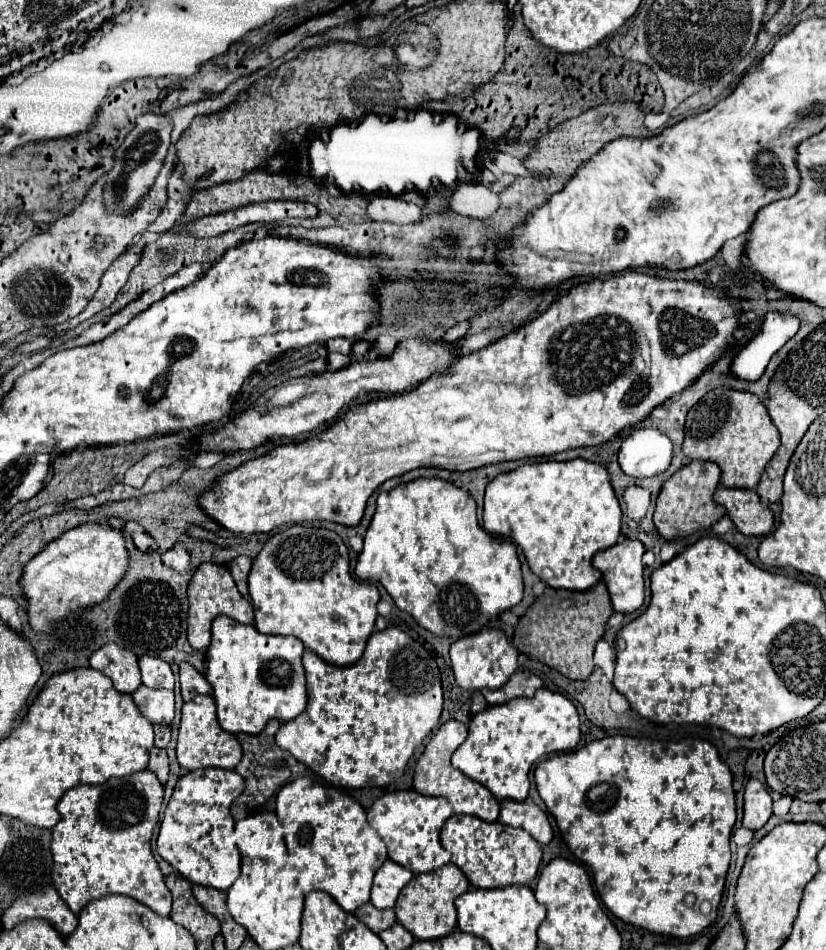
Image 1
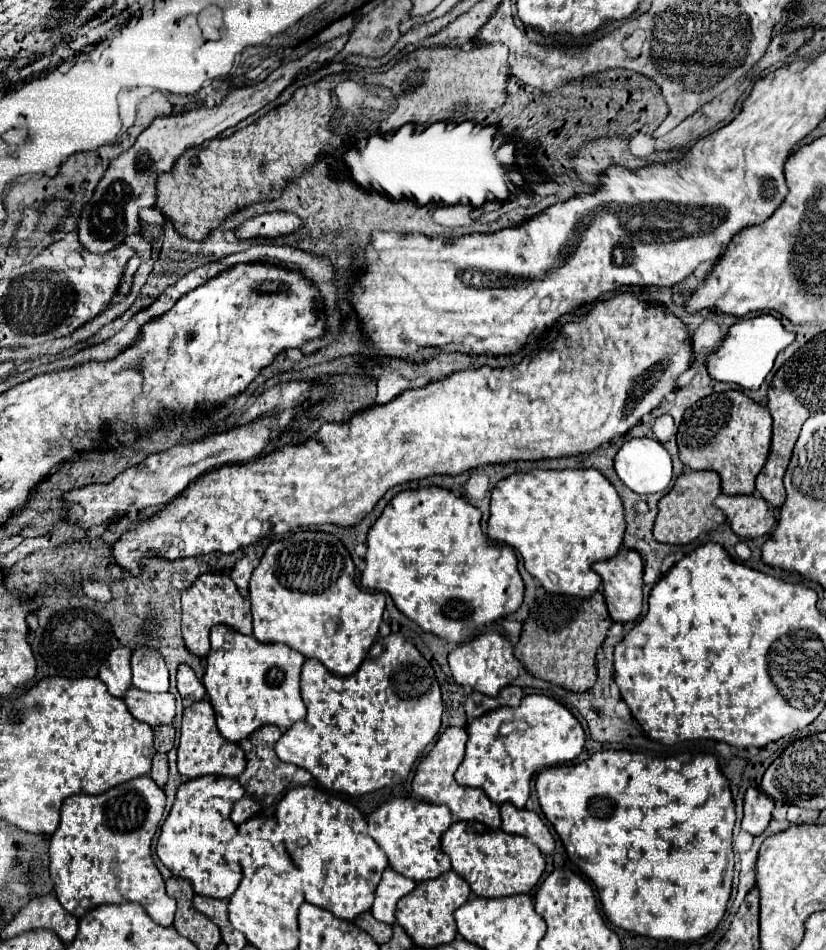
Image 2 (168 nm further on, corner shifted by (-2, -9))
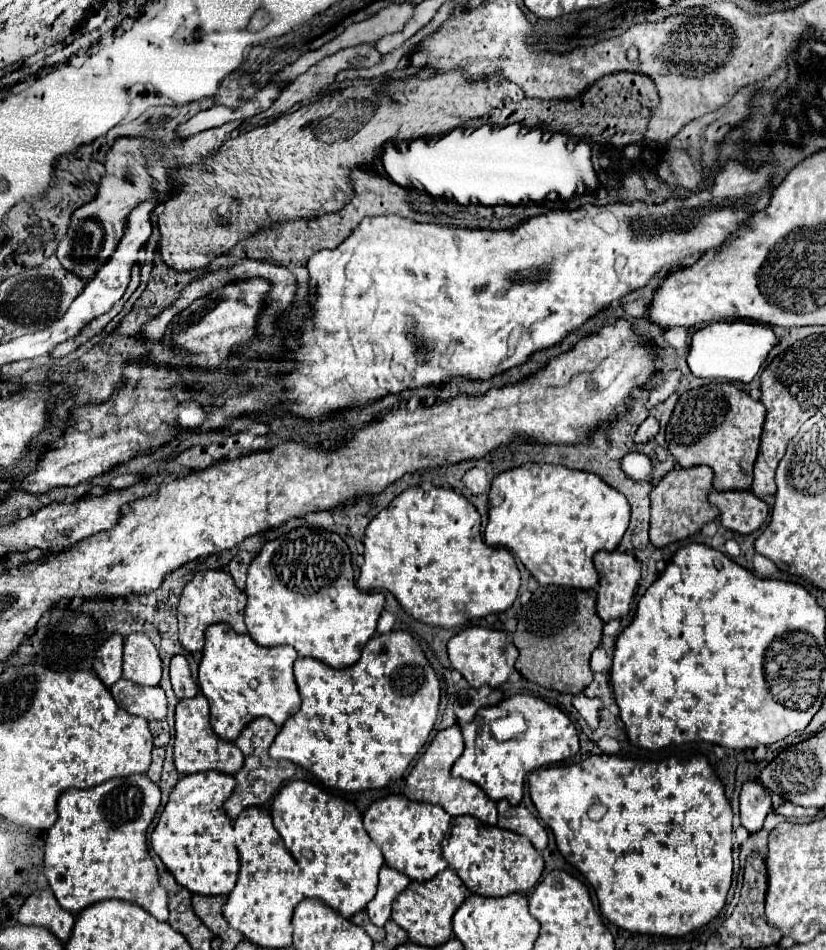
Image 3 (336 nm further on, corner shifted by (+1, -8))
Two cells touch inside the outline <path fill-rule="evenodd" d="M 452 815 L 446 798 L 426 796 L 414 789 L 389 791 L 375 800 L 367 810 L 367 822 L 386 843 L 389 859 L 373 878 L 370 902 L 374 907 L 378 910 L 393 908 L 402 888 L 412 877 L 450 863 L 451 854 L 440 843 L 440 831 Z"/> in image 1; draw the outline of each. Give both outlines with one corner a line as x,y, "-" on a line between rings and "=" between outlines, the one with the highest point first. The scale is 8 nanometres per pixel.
414,789
389,791
367,810
367,822
386,843
389,859
414,875
432,872
449,864
451,854
440,843
440,831
453,811
446,798
426,796
=
391,859
385,860
373,878
371,904
378,910
393,908
402,888
405,888
414,876
413,872
410,872
405,866
397,864

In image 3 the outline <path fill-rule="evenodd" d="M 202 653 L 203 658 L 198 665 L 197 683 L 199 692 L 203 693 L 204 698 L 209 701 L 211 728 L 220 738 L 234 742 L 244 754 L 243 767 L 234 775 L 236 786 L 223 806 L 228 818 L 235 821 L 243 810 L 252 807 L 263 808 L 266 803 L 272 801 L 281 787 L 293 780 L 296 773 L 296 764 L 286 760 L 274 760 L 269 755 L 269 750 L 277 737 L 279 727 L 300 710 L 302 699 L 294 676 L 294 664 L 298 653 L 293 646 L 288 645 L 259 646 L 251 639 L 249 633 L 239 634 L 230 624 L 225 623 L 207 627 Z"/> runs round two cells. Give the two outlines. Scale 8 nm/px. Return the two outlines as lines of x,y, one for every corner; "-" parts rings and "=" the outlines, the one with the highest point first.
218,623
207,627
202,653
203,658
198,665
197,683
199,692
209,701
211,728
220,738
234,742
245,726
259,717
269,718
279,728
299,712
302,699
294,676
294,664
298,653
293,646
259,646
251,639
249,633
239,634
230,624
=
259,717
245,726
238,738
234,740
234,744
244,754
244,764
241,770
238,770
237,774
234,775
236,786
223,806
228,818
232,821
235,821
243,810
252,809
252,807
263,808
266,803
274,799
284,784
293,780
297,768
296,764
286,760
274,760
269,755
270,747
277,737
278,729
278,726
275,726
275,723
269,718

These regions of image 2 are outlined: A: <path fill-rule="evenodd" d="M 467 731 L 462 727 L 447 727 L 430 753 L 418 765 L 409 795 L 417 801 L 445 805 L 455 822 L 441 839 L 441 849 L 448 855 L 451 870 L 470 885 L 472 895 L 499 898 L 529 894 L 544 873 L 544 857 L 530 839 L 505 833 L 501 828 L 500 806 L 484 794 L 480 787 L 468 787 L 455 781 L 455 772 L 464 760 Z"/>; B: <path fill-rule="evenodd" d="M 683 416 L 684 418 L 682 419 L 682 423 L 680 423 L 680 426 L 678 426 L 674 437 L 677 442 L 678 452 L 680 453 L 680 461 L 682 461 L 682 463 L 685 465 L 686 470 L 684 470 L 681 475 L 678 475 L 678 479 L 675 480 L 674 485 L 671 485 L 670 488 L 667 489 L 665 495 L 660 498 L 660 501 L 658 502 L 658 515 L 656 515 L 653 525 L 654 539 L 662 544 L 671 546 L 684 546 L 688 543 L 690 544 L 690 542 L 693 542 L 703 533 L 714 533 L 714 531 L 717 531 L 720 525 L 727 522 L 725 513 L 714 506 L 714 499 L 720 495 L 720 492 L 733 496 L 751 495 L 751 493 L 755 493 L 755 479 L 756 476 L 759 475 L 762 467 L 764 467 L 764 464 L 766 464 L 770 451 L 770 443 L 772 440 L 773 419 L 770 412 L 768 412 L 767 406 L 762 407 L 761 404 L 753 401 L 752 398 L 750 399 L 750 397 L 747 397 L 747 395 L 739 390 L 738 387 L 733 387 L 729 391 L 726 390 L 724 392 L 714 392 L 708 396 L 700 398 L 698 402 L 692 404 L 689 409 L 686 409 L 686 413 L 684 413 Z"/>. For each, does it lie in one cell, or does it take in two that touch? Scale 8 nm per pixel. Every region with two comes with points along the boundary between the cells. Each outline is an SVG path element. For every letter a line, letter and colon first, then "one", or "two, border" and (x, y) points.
A: two, border (455, 821), (476, 820), (491, 828), (500, 828)
B: two, border (686, 469), (712, 470), (719, 477), (721, 491)

